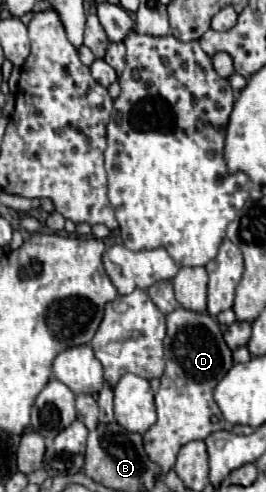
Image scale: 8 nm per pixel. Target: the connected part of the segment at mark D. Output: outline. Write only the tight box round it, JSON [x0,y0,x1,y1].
[143,307,233,475]

